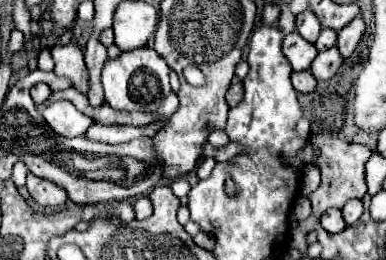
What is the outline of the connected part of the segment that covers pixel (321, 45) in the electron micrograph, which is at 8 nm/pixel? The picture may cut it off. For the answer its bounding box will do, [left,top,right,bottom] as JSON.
[314,27,336,51]

